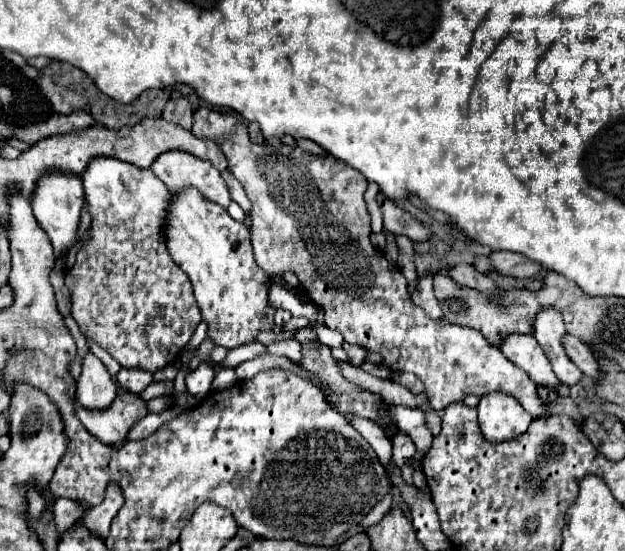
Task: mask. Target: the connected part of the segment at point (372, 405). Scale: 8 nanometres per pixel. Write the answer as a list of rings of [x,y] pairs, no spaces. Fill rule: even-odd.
[[[312,325],[302,327],[302,329],[296,329],[296,331],[294,331],[294,337],[296,337],[296,341],[302,345],[302,359],[300,359],[296,365],[298,365],[302,371],[312,373],[314,383],[322,389],[322,393],[324,393],[326,401],[330,403],[330,407],[332,407],[334,411],[342,413],[344,417],[348,417],[348,415],[356,415],[356,417],[370,419],[370,421],[374,421],[374,423],[378,423],[378,425],[386,425],[386,427],[390,429],[390,431],[384,431],[388,439],[392,439],[392,437],[398,433],[396,421],[392,419],[390,409],[388,409],[388,407],[390,407],[390,403],[386,403],[380,395],[370,393],[370,391],[364,391],[364,389],[360,389],[358,385],[350,383],[350,381],[342,375],[342,371],[340,371],[340,363],[338,363],[338,359],[334,359],[334,357],[332,357],[330,347],[318,341],[318,337],[316,337],[316,333],[314,333]],[[380,411],[384,411],[384,415],[386,415],[386,421],[384,421],[384,423],[380,423]]]

